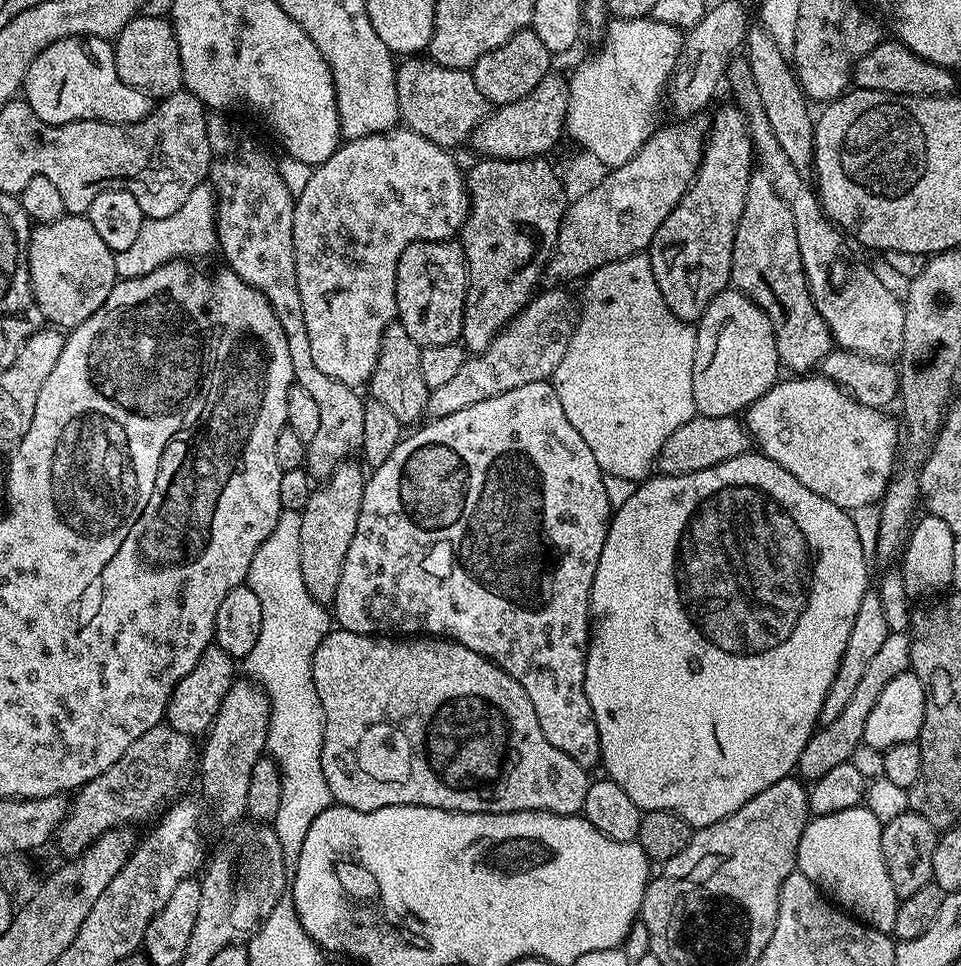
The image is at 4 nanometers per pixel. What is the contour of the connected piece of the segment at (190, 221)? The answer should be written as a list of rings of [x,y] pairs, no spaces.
[[[208,186],[195,188],[186,202],[174,214],[161,220],[148,220],[142,226],[134,246],[130,250],[115,253],[116,275],[120,278],[145,276],[155,268],[161,268],[169,260],[204,256],[211,248],[217,247],[216,239],[216,198]]]

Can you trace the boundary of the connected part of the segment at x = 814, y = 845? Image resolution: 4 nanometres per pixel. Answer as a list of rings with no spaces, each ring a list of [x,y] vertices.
[[[857,806],[834,814],[809,819],[798,842],[796,867],[813,880],[833,904],[851,914],[861,924],[879,932],[891,933],[894,918],[898,918],[901,897],[890,882],[882,854],[882,821],[870,810]]]

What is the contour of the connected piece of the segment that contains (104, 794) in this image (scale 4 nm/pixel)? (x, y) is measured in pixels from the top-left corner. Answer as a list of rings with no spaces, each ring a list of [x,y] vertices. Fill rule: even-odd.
[[[157,726],[151,728],[142,738],[138,738],[128,747],[126,754],[114,762],[98,778],[83,784],[81,788],[71,797],[68,812],[64,820],[56,828],[54,844],[60,847],[60,852],[64,858],[80,856],[88,849],[92,841],[97,840],[103,832],[108,832],[111,828],[127,825],[127,820],[136,820],[139,816],[144,816],[147,812],[152,812],[176,787],[180,784],[180,779],[184,776],[184,771],[188,768],[188,763],[192,760],[193,741],[187,736],[178,734],[178,730],[167,726]]]

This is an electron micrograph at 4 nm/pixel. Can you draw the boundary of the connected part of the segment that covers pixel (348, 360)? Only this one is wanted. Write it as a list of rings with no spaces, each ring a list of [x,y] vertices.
[[[397,127],[391,132],[379,132],[377,136],[367,136],[361,140],[350,140],[341,143],[336,153],[325,164],[319,165],[313,171],[306,190],[294,200],[294,254],[296,255],[296,277],[298,278],[298,294],[302,298],[302,310],[306,318],[306,330],[310,334],[310,354],[314,354],[314,366],[322,370],[330,378],[343,384],[353,386],[367,385],[372,378],[372,371],[376,368],[376,359],[380,353],[380,343],[388,325],[397,319],[396,310],[396,267],[398,258],[406,246],[419,240],[451,240],[464,227],[468,218],[470,201],[462,168],[452,161],[453,153],[430,142],[422,134],[411,132],[409,128]]]

